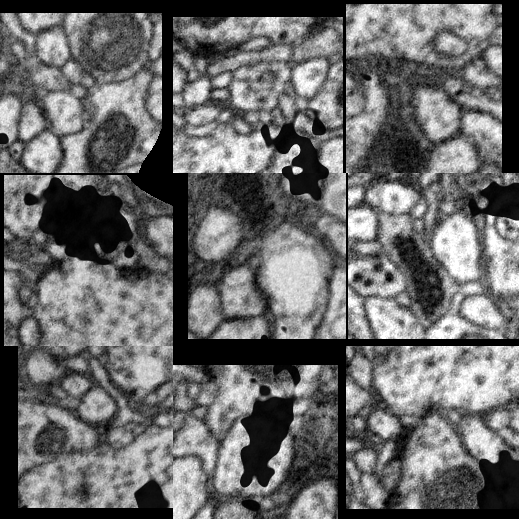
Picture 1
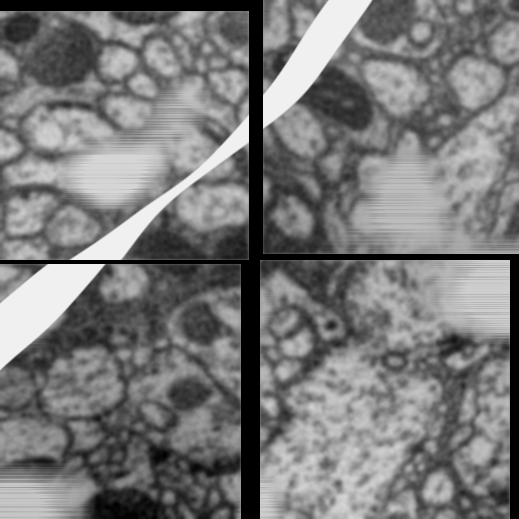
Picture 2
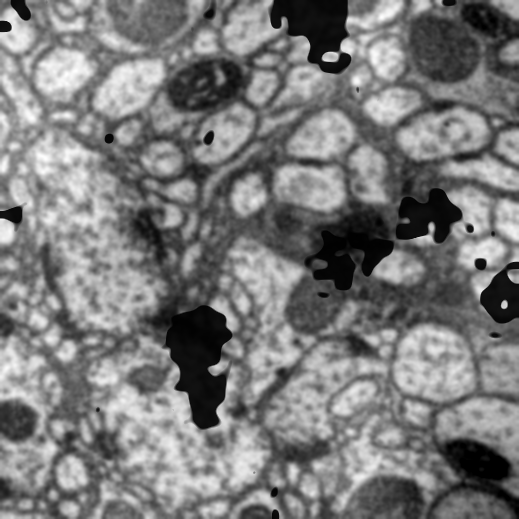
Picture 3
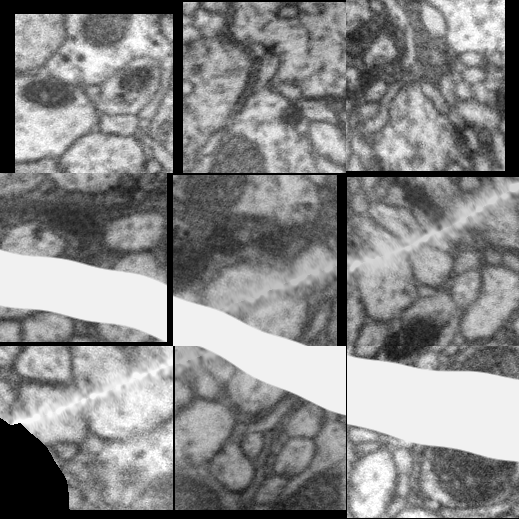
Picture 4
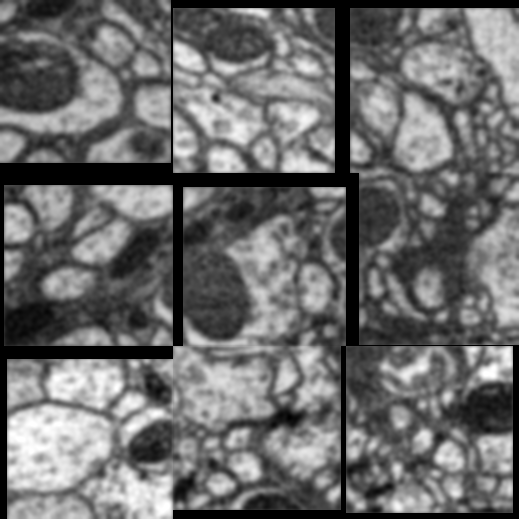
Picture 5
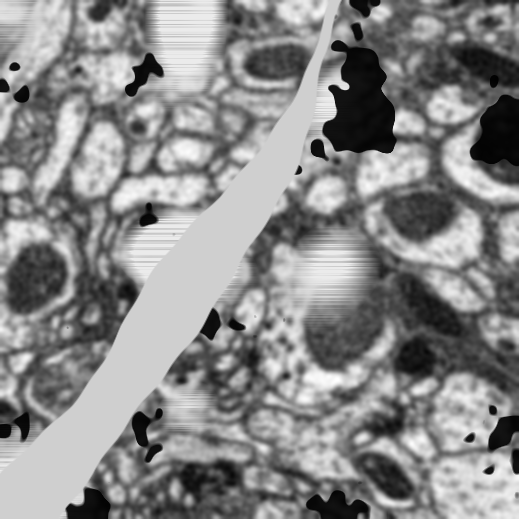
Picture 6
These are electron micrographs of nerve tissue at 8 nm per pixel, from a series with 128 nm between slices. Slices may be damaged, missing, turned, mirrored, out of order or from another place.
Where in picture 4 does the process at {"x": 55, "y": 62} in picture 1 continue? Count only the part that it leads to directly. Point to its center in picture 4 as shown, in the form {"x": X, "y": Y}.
{"x": 366, "y": 346}

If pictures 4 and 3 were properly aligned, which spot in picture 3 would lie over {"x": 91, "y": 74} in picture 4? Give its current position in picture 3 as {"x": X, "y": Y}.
{"x": 416, "y": 460}

